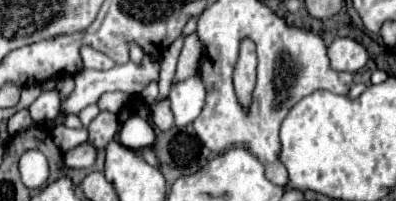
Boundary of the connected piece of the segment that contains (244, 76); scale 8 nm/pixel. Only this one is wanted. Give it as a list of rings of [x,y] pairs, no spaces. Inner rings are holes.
[[[247,49],[239,51],[239,71],[233,71],[233,83],[243,111],[249,113],[251,93],[255,89],[255,63],[253,59],[247,59]]]

